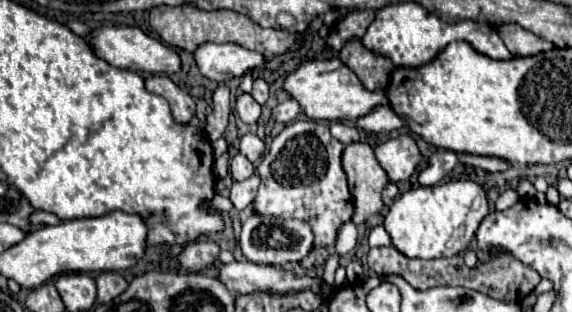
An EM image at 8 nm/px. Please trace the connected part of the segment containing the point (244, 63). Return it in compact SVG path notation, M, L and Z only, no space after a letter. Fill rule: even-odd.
M213 42L201 44L193 52L193 58L199 66L199 72L215 82L227 82L233 76L251 72L263 62L263 56L259 52L251 52L237 44L213 44Z

